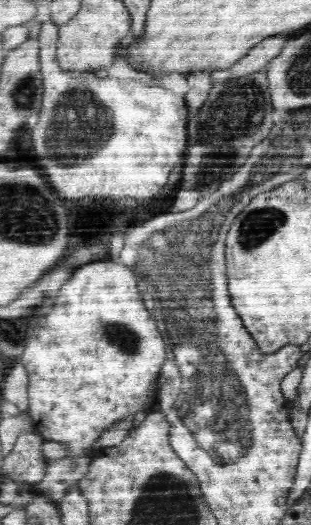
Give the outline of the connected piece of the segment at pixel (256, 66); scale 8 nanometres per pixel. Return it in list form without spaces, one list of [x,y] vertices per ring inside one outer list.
[[[280,35],[280,37],[270,36],[264,38],[259,44],[250,49],[250,53],[246,57],[242,57],[240,61],[234,62],[230,69],[214,71],[212,73],[214,81],[225,82],[226,79],[244,77],[266,68],[268,62],[272,61],[272,58],[275,58],[281,52],[285,41],[289,37],[290,35]]]

